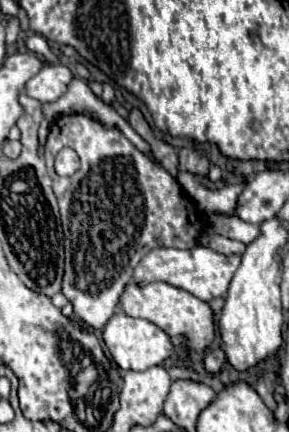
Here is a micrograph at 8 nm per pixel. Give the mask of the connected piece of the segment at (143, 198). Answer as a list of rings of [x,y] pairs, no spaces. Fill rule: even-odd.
[[[83,114],[61,116],[53,122],[47,146],[45,146],[47,172],[53,180],[53,192],[61,208],[63,224],[63,246],[65,246],[65,274],[63,274],[63,296],[73,304],[73,312],[93,328],[103,328],[107,320],[115,314],[119,296],[125,284],[133,278],[133,268],[141,260],[145,246],[149,248],[193,248],[197,228],[193,224],[195,214],[191,212],[191,202],[183,196],[181,186],[171,178],[159,164],[139,152],[119,128],[105,128]],[[61,148],[73,148],[81,158],[81,168],[69,176],[61,178],[53,170],[53,158]]]

